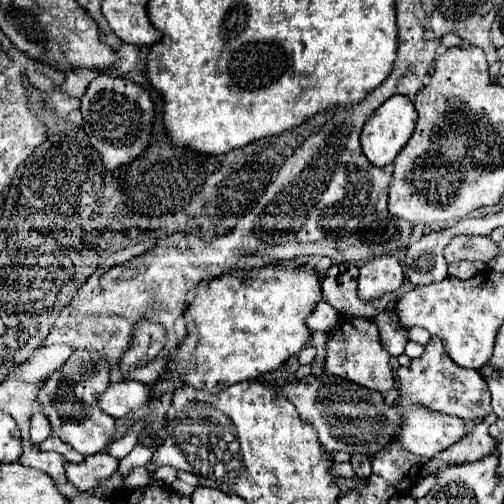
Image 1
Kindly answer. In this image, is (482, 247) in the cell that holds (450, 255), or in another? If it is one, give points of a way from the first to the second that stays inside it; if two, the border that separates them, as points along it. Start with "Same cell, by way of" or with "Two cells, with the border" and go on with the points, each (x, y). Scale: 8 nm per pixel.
Same cell, by way of (453, 248), (465, 251)

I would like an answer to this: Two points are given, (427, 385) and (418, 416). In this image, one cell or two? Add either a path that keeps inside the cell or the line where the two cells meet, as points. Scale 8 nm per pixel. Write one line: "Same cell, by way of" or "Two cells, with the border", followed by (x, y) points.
Two cells, with the border (398, 401), (398, 404), (406, 410), (409, 410), (416, 404), (424, 405), (433, 411), (460, 417), (468, 424)

